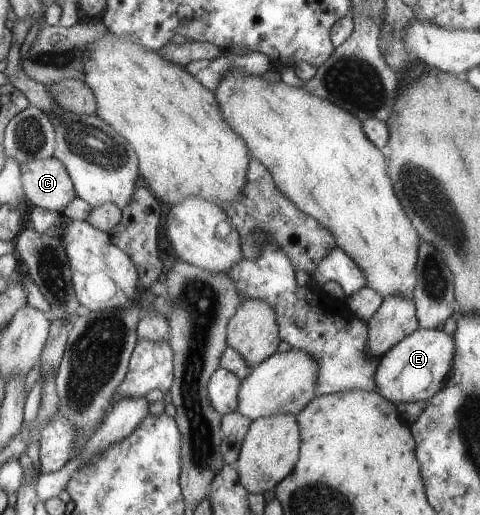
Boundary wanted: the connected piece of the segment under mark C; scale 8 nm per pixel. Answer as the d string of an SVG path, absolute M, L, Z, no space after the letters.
M56 157L32 159L21 166L25 198L32 206L41 206L62 214L77 196L66 167Z

